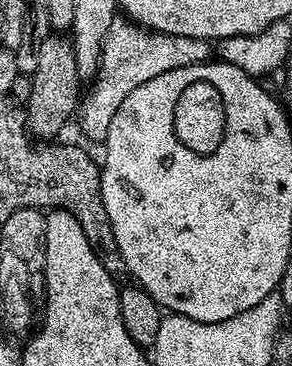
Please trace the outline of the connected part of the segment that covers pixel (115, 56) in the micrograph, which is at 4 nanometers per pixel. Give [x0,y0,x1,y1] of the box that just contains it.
[79,19,210,142]

